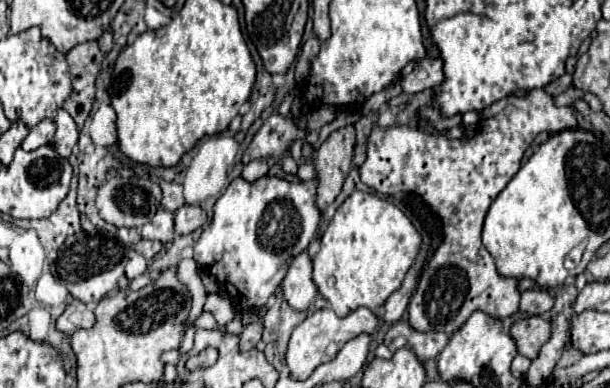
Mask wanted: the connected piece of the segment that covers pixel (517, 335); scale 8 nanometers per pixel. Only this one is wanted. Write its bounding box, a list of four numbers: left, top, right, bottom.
[511,317,551,359]

